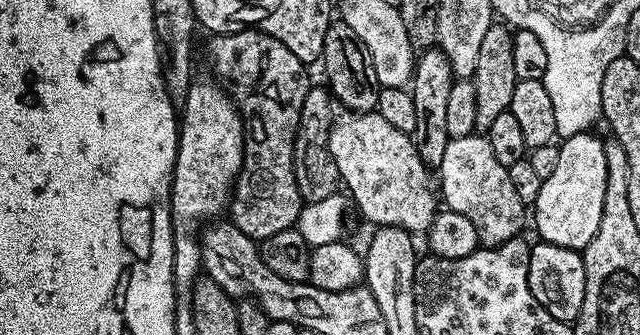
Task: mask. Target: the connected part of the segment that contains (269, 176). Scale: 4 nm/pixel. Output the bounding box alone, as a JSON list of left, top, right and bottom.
[208,29,310,241]

